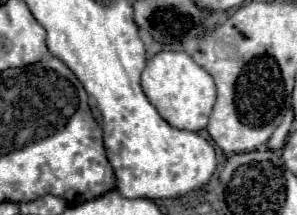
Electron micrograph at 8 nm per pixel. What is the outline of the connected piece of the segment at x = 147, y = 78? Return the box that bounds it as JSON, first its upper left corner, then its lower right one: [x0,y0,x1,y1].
[142,51,216,131]

